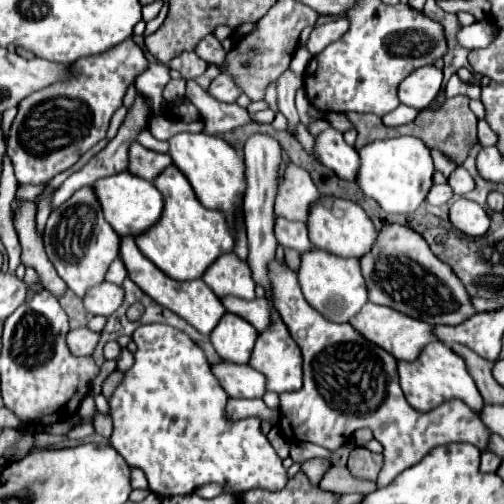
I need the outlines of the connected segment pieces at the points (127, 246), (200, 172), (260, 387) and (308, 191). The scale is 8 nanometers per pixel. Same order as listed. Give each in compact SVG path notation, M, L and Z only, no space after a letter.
M124 237L122 243L120 243L120 257L128 269L128 275L130 279L146 293L150 295L156 303L160 303L162 307L170 309L172 313L176 313L178 317L182 317L186 323L190 323L198 333L202 335L210 335L212 329L216 327L216 323L222 319L222 315L226 313L220 297L216 297L212 293L212 289L208 289L208 285L202 281L202 279L196 279L196 281L186 281L186 283L180 283L180 281L172 281L170 277L164 277L164 273L160 273L160 269L156 269L142 253L140 249L136 247L134 243L134 237Z
M178 133L170 137L170 157L174 165L188 177L196 197L200 203L208 209L220 209L228 217L228 223L234 227L234 207L242 203L242 195L246 189L244 181L244 161L234 151L232 145L228 145L222 137L206 135L206 133Z
M222 361L220 365L212 365L212 371L230 397L256 399L266 393L266 377L250 365L232 365Z
M288 163L286 165L286 179L278 189L274 211L278 217L290 221L308 221L310 207L320 199L320 191L314 185L308 171L302 167Z

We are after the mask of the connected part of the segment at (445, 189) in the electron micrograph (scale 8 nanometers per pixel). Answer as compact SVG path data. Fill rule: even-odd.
M446 183L446 185L434 185L434 187L430 189L430 193L428 193L426 203L430 203L430 205L444 205L444 203L448 203L452 197L454 197L454 191L452 191L452 187L450 187L448 183Z

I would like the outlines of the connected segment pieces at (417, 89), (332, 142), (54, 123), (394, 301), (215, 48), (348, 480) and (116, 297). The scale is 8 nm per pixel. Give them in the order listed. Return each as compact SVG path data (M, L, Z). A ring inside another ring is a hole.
M434 65L412 71L398 87L398 97L404 105L422 111L432 103L442 87L442 71Z
M328 127L326 131L322 131L318 137L316 137L316 153L322 161L322 165L326 165L328 169L332 169L340 179L344 181L356 181L356 169L360 167L360 157L358 157L358 151L354 147L350 147L344 139L342 139L342 133Z
M122 41L116 45L116 49L110 49L108 53L96 55L96 57L82 57L80 61L72 63L68 69L68 77L64 81L56 81L44 89L38 89L36 93L28 95L18 105L18 115L12 121L10 135L8 135L8 157L14 163L14 173L18 179L18 185L42 185L48 183L56 173L66 171L72 167L88 149L92 149L100 139L106 137L112 111L116 111L122 105L122 97L126 93L126 87L148 69L148 61L142 53L142 49L132 41ZM74 119L93 119L94 127L74 127Z
M386 225L370 253L360 259L362 275L368 285L368 297L376 305L386 305L432 325L460 325L476 309L468 291L460 285L452 267L440 261L424 237L404 225Z
M214 35L204 37L204 39L196 45L194 51L196 51L198 57L202 57L204 61L208 61L208 63L212 63L212 65L222 65L224 55L226 55L224 47L220 45L220 41L218 41Z
M334 467L326 469L324 477L320 479L320 487L326 491L338 491L338 493L372 493L376 489L376 483L372 481L360 481L354 479L346 467Z
M102 281L100 285L94 285L84 297L82 297L82 303L84 303L84 309L92 315L112 315L120 303L124 299L124 291L120 285L114 285L114 283L106 283Z

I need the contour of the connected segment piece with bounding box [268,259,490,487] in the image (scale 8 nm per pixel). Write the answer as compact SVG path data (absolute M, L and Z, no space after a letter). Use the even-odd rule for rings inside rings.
M278 259L270 261L268 279L270 279L270 287L272 287L274 307L280 315L280 319L284 321L284 325L288 327L292 339L298 343L302 357L304 357L302 389L294 391L294 393L279 394L280 429L290 443L310 441L310 443L316 443L320 447L334 451L340 445L344 445L352 437L354 431L358 431L362 427L370 427L374 433L374 439L380 441L384 447L384 467L376 481L378 487L388 485L398 473L402 473L404 469L422 461L428 455L428 451L438 445L462 441L462 443L472 443L480 451L488 445L488 439L490 439L488 429L480 423L478 413L474 409L470 409L468 405L464 405L464 401L460 401L460 399L452 399L444 405L438 405L436 409L432 409L428 413L420 413L420 411L412 409L408 405L408 401L404 399L404 393L398 385L398 369L396 369L398 361L390 353L386 353L382 347L364 339L350 323L342 323L342 325L332 323L332 321L324 319L314 307L310 307L300 291L296 271L292 271L286 265L286 261L278 261Z

